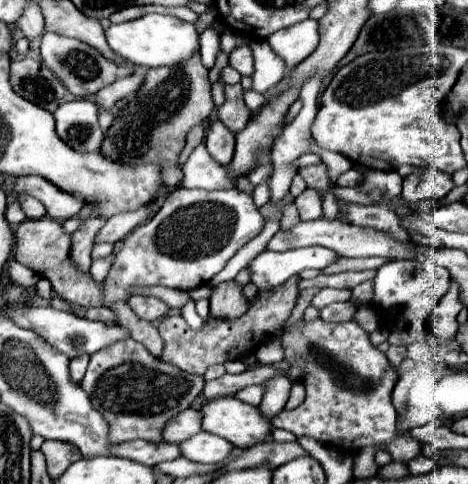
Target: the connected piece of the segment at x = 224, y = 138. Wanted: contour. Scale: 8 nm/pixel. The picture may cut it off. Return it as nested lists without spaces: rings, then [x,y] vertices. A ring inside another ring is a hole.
[[[216,120],[206,134],[206,148],[210,156],[222,166],[230,164],[234,156],[234,142],[234,134],[220,120]]]

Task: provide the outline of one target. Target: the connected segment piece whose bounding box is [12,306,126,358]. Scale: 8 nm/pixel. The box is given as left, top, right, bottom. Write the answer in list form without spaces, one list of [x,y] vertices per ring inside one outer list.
[[[52,306],[46,308],[20,308],[12,312],[12,318],[16,324],[20,324],[22,328],[28,328],[32,332],[36,332],[38,336],[42,336],[48,344],[52,344],[58,352],[64,352],[68,358],[76,358],[82,354],[94,354],[118,340],[126,338],[126,330],[120,326],[104,326],[102,322],[92,322],[86,318],[78,318],[76,314],[70,312],[62,312],[56,310]]]

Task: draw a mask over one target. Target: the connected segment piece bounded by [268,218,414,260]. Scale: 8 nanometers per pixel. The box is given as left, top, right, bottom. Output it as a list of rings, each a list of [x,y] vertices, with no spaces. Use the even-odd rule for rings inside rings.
[[[300,220],[296,226],[292,226],[290,230],[278,230],[272,240],[268,242],[268,250],[272,252],[284,252],[284,250],[292,250],[292,248],[302,248],[302,246],[326,246],[336,250],[340,256],[352,256],[352,258],[366,258],[366,256],[386,256],[392,260],[400,260],[400,258],[414,258],[410,246],[400,244],[396,240],[392,240],[390,236],[374,230],[374,228],[362,228],[362,226],[354,226],[354,224],[344,224],[338,220],[310,220],[304,222]]]

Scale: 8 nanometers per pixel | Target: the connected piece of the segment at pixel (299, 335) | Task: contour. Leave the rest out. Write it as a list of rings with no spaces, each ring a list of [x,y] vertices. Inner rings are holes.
[[[304,318],[292,322],[282,332],[282,348],[284,348],[284,362],[292,366],[296,360],[304,362],[304,376],[302,384],[306,388],[306,400],[294,410],[282,410],[278,416],[272,418],[274,428],[288,430],[296,436],[308,436],[322,444],[334,444],[344,450],[362,450],[370,444],[382,444],[386,452],[392,454],[396,462],[408,462],[422,452],[422,444],[418,444],[408,433],[396,432],[396,408],[392,404],[392,388],[396,386],[398,372],[392,368],[388,358],[372,346],[368,334],[354,322],[326,322],[316,318],[306,322]]]

